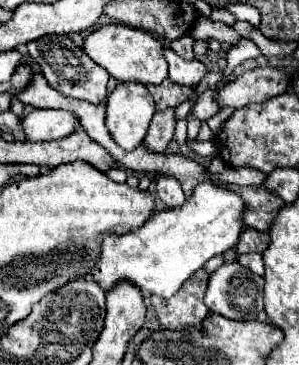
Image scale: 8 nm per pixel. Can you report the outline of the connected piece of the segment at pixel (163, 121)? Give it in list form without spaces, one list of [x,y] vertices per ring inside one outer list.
[[[173,108],[165,110],[165,112],[155,112],[151,126],[143,138],[143,144],[147,146],[149,152],[157,152],[163,154],[167,150],[167,144],[173,138],[173,130],[175,130],[175,118],[173,118]]]

